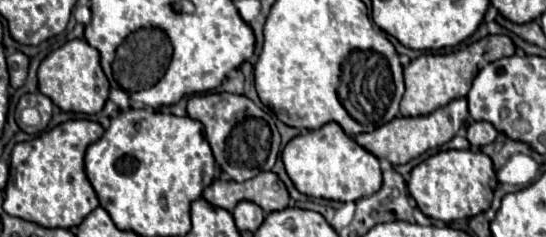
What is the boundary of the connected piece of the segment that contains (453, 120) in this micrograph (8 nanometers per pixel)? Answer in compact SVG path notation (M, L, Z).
M457 98L449 104L445 104L443 108L437 108L435 112L425 114L425 116L409 116L409 118L397 116L395 120L375 128L375 132L355 136L355 140L365 150L375 154L377 158L387 158L393 166L399 166L399 164L407 164L409 160L417 158L419 154L423 154L429 148L435 148L435 146L441 146L441 144L449 142L459 132L461 124L467 120L467 116L469 116L467 98Z

